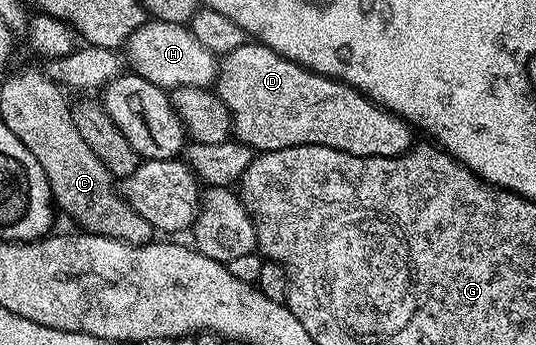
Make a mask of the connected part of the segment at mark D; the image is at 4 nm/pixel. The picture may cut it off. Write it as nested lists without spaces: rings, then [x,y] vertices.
[[[248,42],[228,52],[217,64],[214,91],[231,112],[233,136],[256,153],[285,150],[293,146],[329,146],[358,156],[399,156],[413,147],[413,129],[400,116],[370,100],[349,84],[317,74],[258,42]]]

